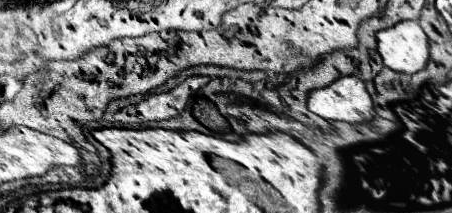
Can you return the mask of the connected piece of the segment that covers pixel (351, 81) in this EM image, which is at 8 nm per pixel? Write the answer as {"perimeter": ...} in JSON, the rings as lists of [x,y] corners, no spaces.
{"perimeter":[[[343,76],[329,86],[309,92],[307,106],[311,112],[327,120],[343,122],[369,122],[375,116],[375,108],[365,82],[357,76]]]}

